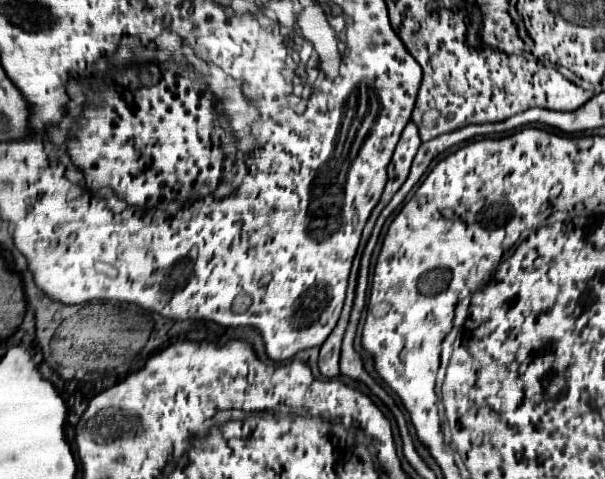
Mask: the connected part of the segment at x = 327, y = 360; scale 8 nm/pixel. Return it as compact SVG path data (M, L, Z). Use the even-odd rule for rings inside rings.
M350 307L342 309L342 317L338 319L338 325L334 327L334 333L330 333L330 337L324 341L324 345L320 347L320 371L322 375L334 379L340 375L340 351L342 351L342 337L350 319Z

